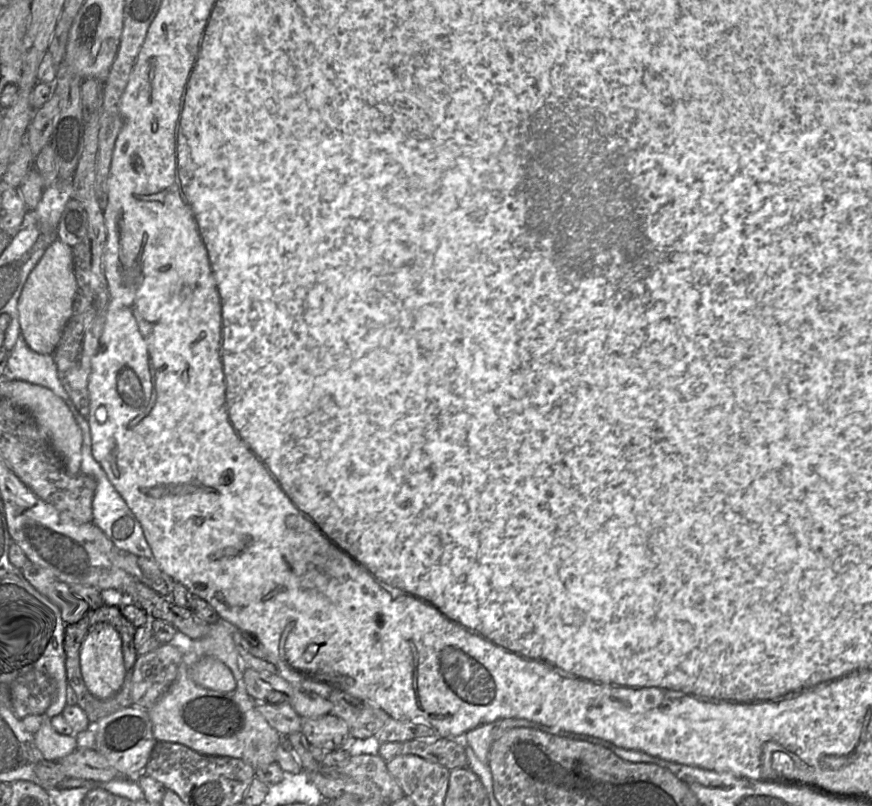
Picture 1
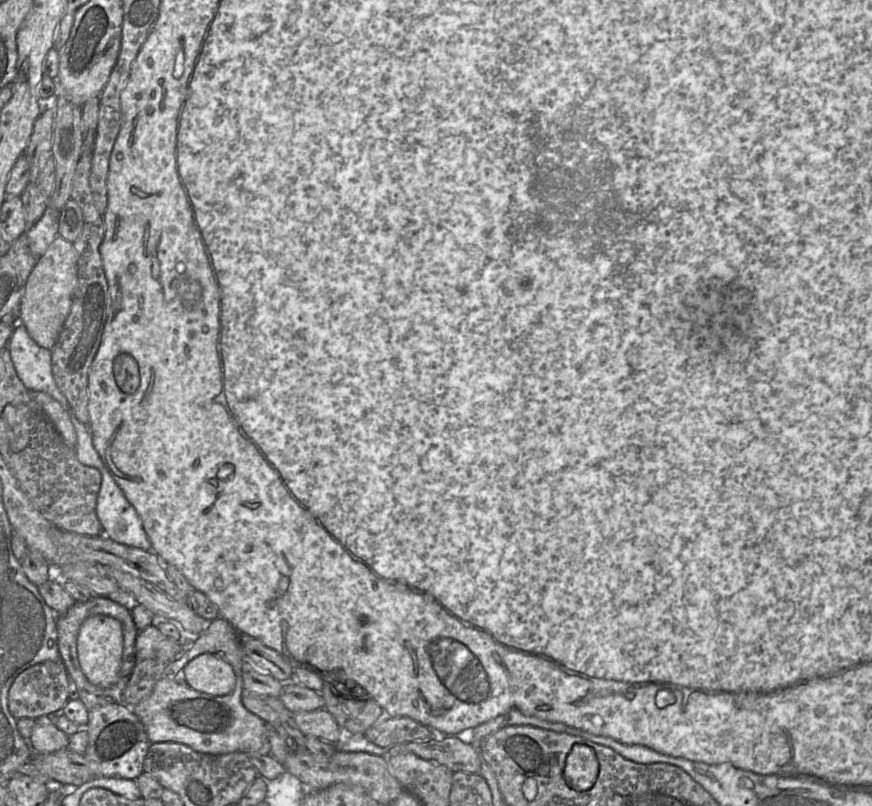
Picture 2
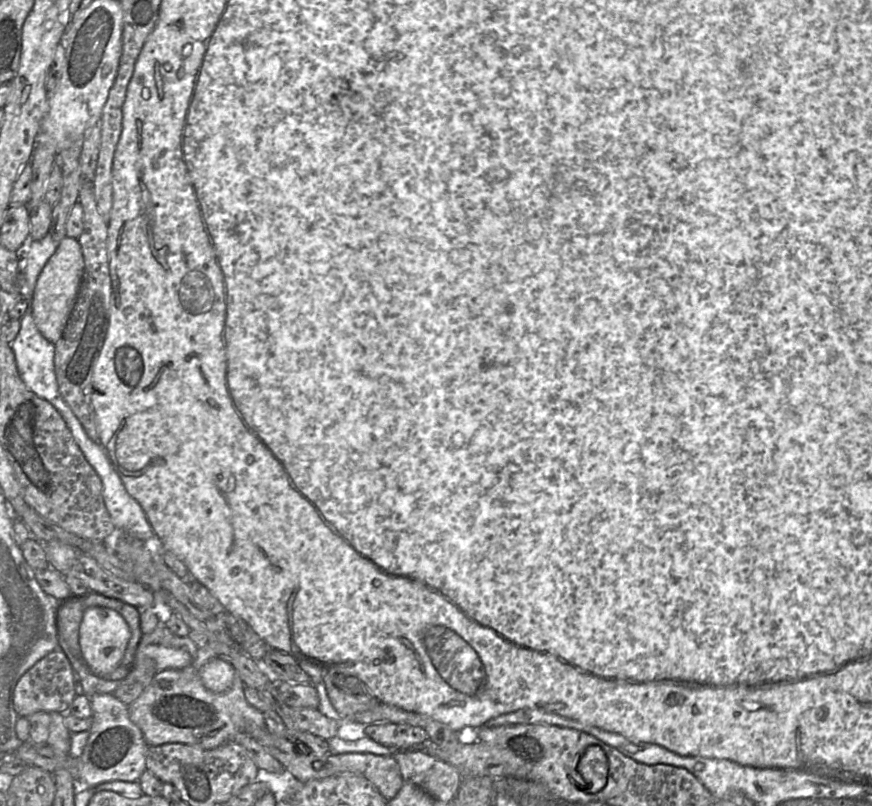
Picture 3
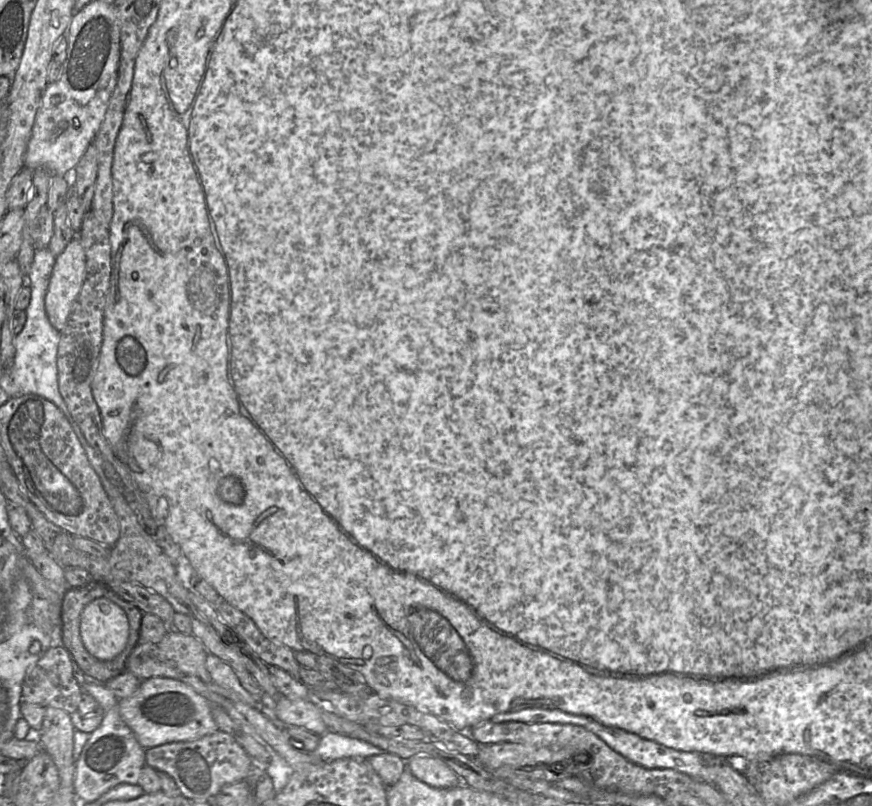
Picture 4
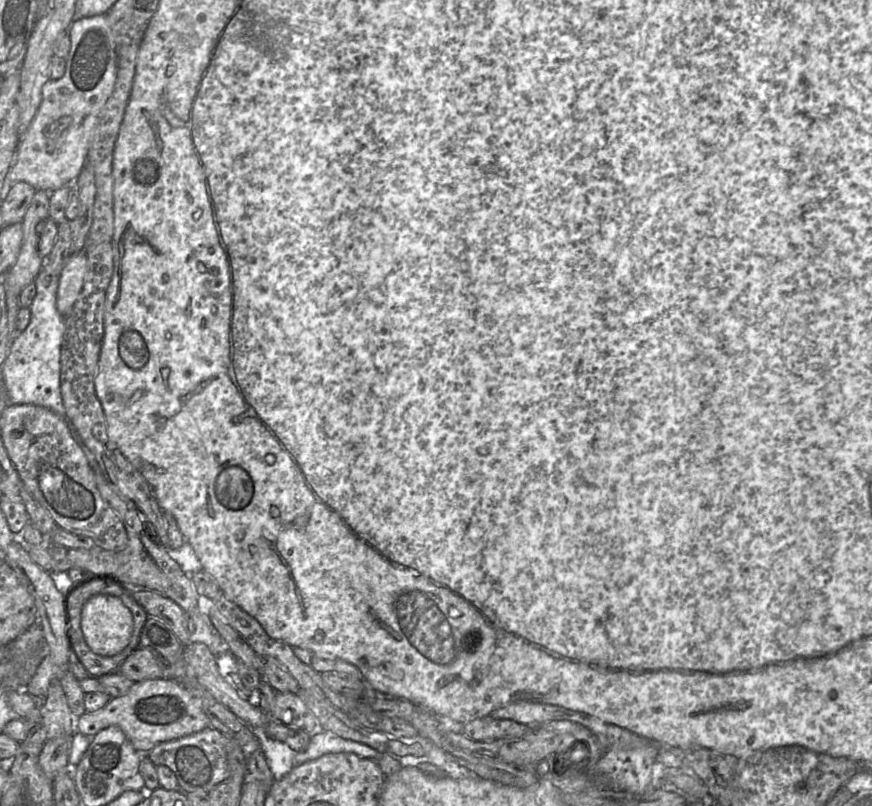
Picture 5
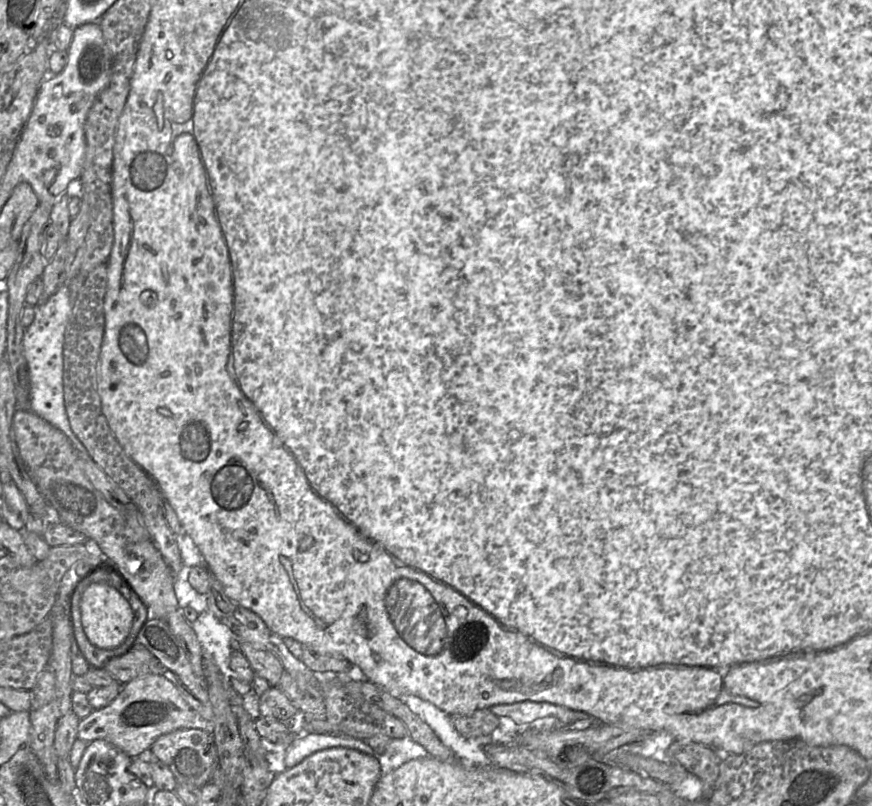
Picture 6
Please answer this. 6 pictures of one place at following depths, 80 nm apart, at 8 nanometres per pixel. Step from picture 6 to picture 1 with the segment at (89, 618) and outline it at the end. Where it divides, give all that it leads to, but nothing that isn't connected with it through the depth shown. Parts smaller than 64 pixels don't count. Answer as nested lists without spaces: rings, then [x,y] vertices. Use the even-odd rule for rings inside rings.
[[[109,624],[89,626],[78,641],[78,656],[83,681],[89,692],[99,699],[114,696],[122,686],[126,670],[124,668],[121,638]]]

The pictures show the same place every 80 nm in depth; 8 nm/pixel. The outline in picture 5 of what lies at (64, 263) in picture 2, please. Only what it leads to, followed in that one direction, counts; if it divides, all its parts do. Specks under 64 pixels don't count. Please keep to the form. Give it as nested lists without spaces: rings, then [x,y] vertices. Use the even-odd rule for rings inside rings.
[[[85,251],[74,253],[63,267],[58,281],[56,308],[66,317],[82,290],[87,272],[87,256]]]

